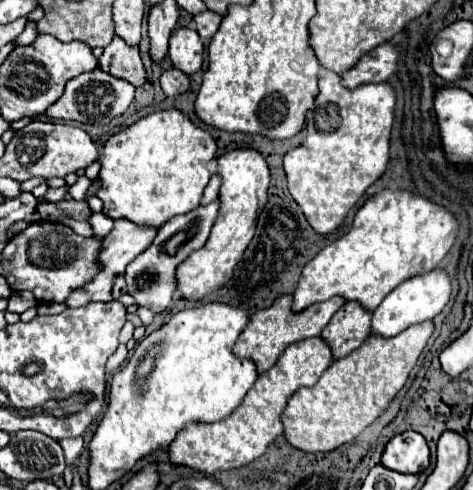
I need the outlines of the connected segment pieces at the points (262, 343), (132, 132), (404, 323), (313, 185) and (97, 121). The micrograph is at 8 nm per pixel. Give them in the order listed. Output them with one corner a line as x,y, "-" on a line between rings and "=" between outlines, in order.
284,295
282,299
276,299
272,307
268,307
264,311
254,311
248,325
240,333
240,339
236,341
236,345
232,349
232,353
236,357
248,357
248,359
256,361
258,375
268,371
278,361
282,351
290,343
296,343
296,341
302,341
302,339
308,339
308,337
318,337
322,333
324,325
328,325
330,317
336,313
336,309
340,309
344,305
344,299
342,297
332,297
324,303
310,305
302,313
292,313
290,305
292,305
292,297
=
168,109
168,111
156,111
148,117
136,121
132,127
122,129
120,133
112,135
106,145
104,153
100,157
100,189
96,195
102,199
104,207
102,213
110,219
128,219
140,227
154,227
160,229
168,219
176,215
190,213
200,205
204,187
210,181
208,163
216,155
216,141
212,135
200,127
196,127
182,111
=
430,271
424,277
414,277
412,281
404,281
404,285
398,285
374,309
372,335
390,339
390,337
396,337
398,333
402,333
404,329
408,329
410,325
434,319
446,307
446,303
450,299
450,291
452,291
452,287
450,287
450,279
448,279
446,271
=
326,71
320,79
320,93
306,117
306,143
284,157
288,191
318,235
338,229
346,213
384,173
394,103
394,89
388,83
362,85
348,91
340,85
340,75
=
94,69
92,73
82,73
74,77
68,85
64,95
46,109
48,119
64,119
64,121
78,121
78,123
92,123
92,125
106,125
114,117
122,115
134,99
134,87
128,81
120,81
116,77
108,77
108,73
100,73

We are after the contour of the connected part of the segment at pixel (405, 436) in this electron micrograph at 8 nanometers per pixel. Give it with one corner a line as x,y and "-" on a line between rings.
404,431
390,439
382,453
382,465
398,473
420,473
430,463
426,439
416,431

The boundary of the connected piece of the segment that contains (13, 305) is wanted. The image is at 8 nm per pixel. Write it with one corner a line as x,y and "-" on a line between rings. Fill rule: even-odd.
24,291
24,293
12,293
12,297
8,301
8,311
20,315
26,309
36,307
36,305
38,305
38,301
36,301
36,297
32,297
32,293
28,293
28,291

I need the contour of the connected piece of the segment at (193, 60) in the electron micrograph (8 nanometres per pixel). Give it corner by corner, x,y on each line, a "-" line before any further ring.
188,27
176,29
170,37
168,57
172,59
172,65
186,75
194,75
196,71
200,71
204,61
204,47
198,33

